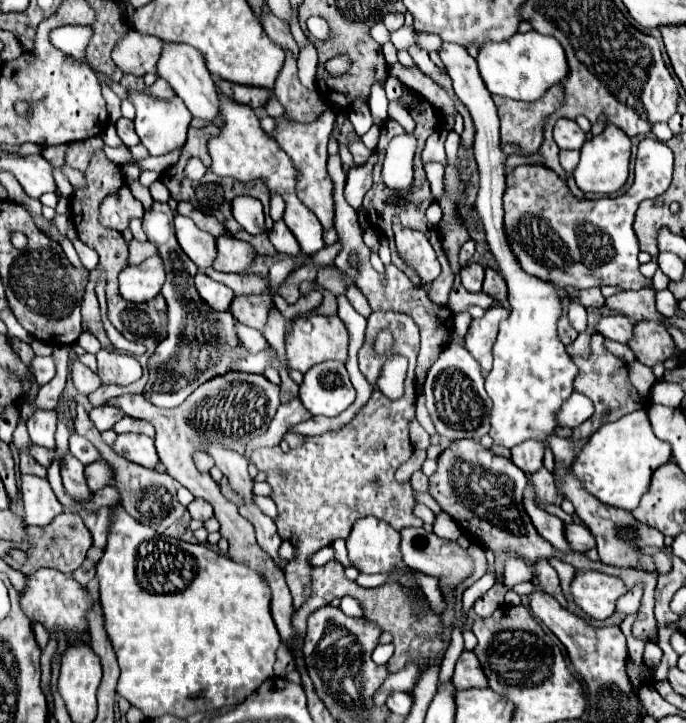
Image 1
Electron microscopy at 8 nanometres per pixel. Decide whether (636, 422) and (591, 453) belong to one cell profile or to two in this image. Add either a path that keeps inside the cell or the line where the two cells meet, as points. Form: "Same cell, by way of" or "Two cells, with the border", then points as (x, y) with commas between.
Same cell, by way of (618, 445)

